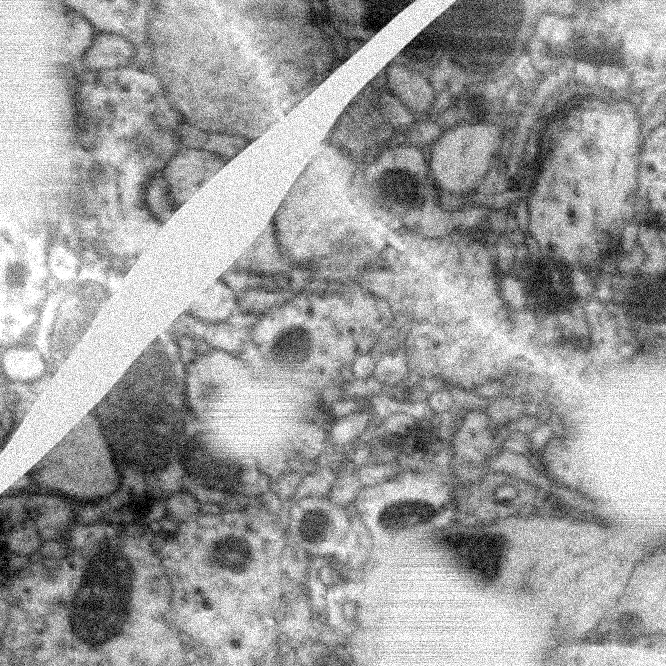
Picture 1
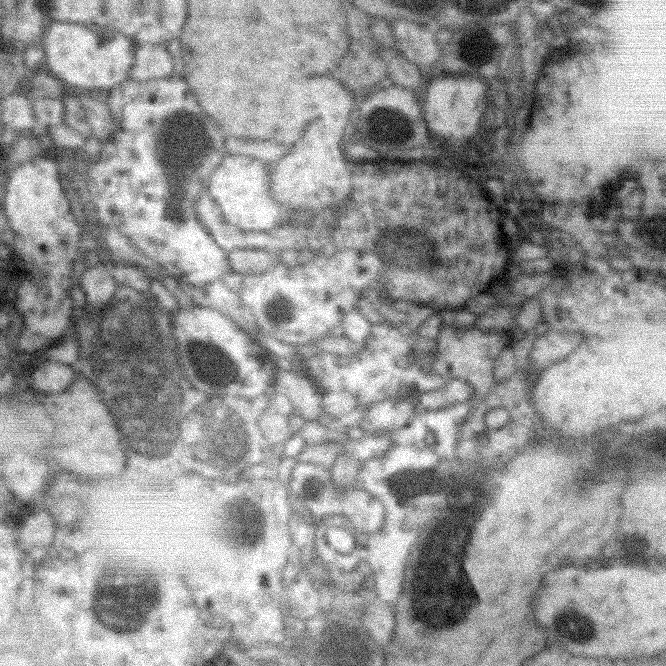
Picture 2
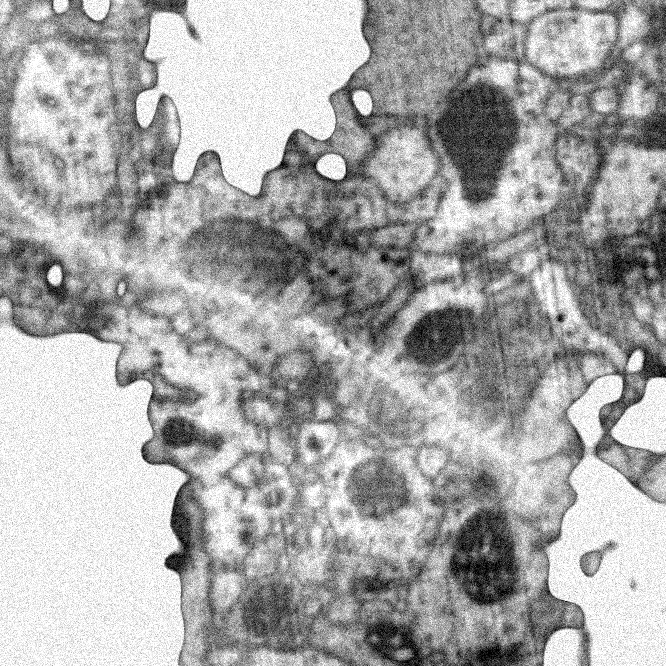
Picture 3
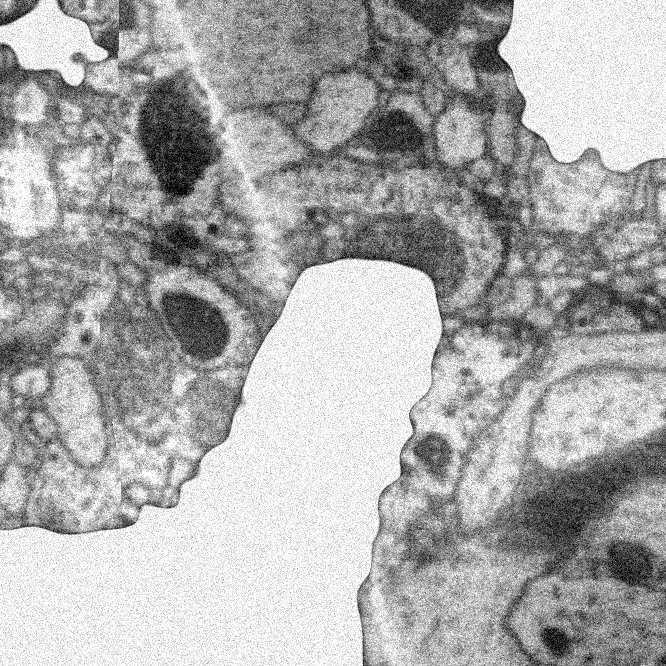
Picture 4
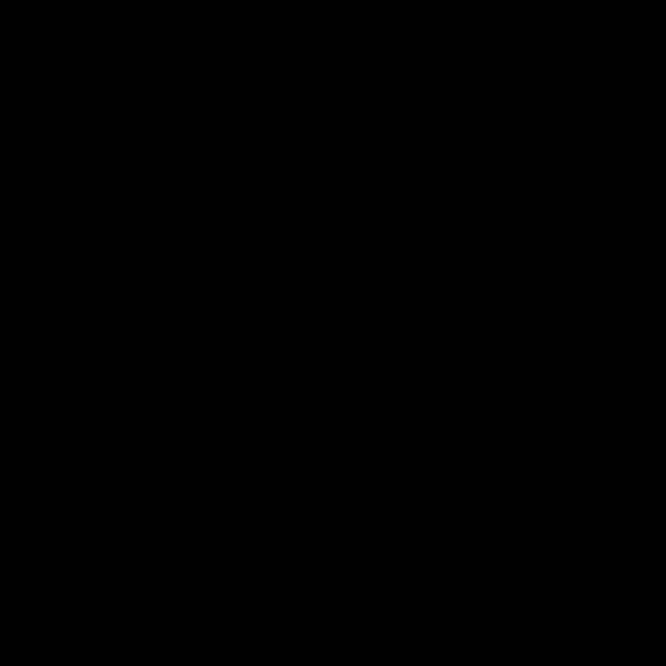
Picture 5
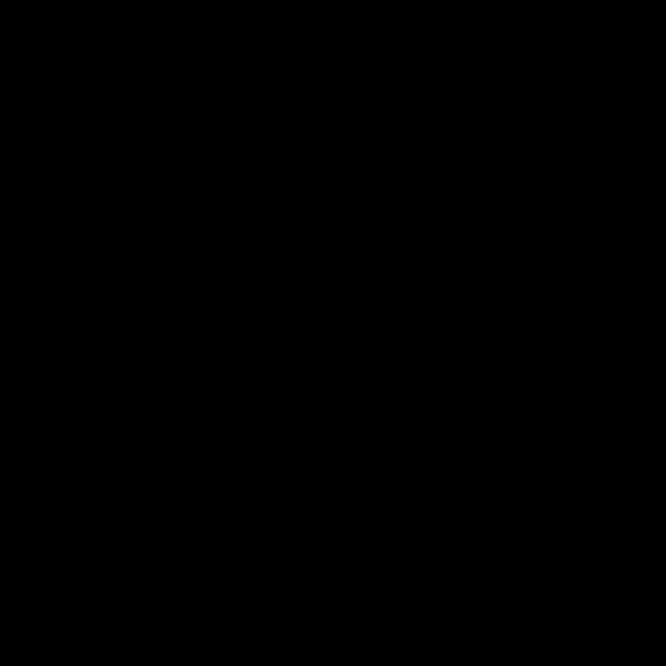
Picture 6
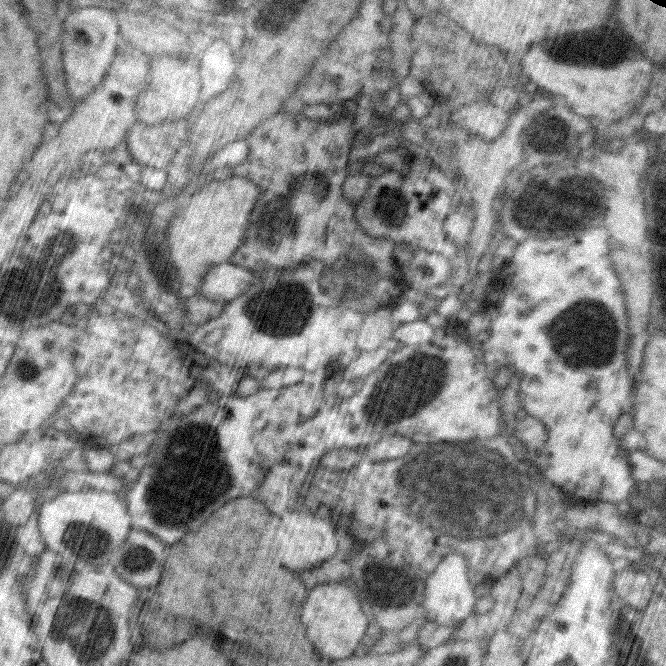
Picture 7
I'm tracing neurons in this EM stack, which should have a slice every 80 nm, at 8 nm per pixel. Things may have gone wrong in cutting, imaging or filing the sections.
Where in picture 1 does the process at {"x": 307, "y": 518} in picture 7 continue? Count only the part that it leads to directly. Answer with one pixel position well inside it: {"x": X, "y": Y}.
{"x": 194, "y": 177}

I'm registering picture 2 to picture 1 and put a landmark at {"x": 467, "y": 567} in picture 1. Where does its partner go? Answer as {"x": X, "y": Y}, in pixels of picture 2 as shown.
{"x": 467, "y": 492}

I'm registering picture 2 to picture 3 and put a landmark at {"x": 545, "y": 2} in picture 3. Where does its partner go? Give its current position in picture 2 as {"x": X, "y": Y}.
{"x": 122, "y": 21}

